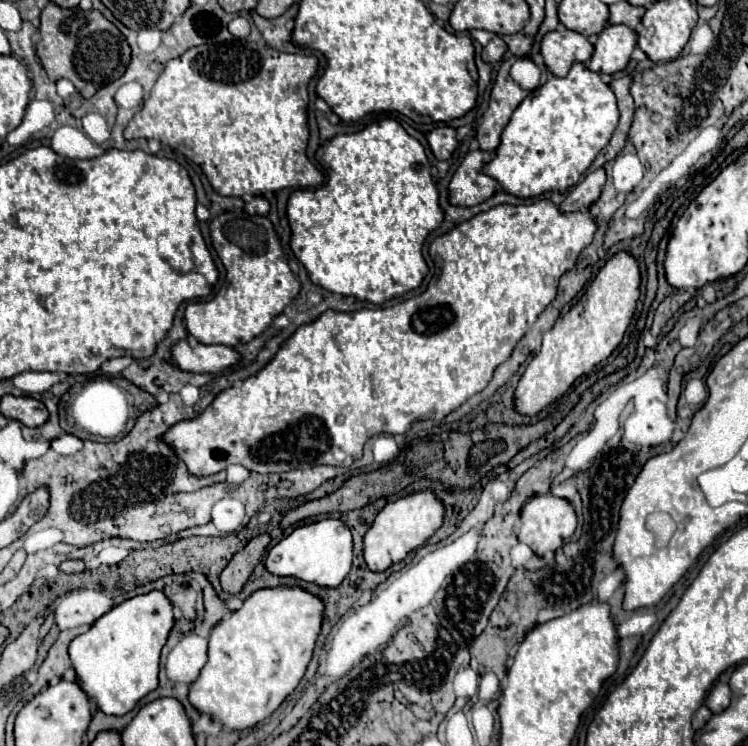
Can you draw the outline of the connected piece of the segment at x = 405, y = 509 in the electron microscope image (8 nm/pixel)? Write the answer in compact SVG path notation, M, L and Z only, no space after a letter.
M416 492L386 504L378 512L370 530L364 534L362 552L364 552L366 568L372 572L384 572L392 564L402 562L412 550L428 542L428 538L442 526L442 520L444 520L444 506L432 492Z

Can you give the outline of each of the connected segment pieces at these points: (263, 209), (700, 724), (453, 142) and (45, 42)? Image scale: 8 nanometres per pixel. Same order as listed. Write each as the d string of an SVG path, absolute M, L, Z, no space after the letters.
M260 196L252 198L252 200L246 204L246 212L252 212L252 214L266 216L266 214L268 214L268 210L270 210L270 204L268 204L268 200L266 200L266 198L260 198Z
M700 706L700 708L698 708L698 712L694 714L694 720L692 720L694 730L702 730L702 728L706 726L706 722L710 720L710 716L712 716L712 712L710 712L706 706Z
M438 126L428 134L428 144L438 160L448 160L458 146L456 130L452 126Z
M50 2L40 16L40 42L36 54L52 82L66 78L84 98L92 98L100 86L118 80L130 64L130 46L122 32L104 18L100 10L84 12L80 8L60 8Z

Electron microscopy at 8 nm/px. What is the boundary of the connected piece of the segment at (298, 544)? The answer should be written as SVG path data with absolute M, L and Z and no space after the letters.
M326 518L308 526L298 526L292 534L280 540L266 558L266 570L276 576L298 578L310 584L336 588L348 576L352 566L352 534L342 520Z

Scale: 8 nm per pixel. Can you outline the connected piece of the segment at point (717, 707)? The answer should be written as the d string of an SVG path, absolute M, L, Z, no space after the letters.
M716 682L716 684L712 686L708 698L706 698L706 706L708 706L714 714L718 714L718 712L722 712L724 708L728 708L730 698L732 698L730 686L724 684L724 682Z

